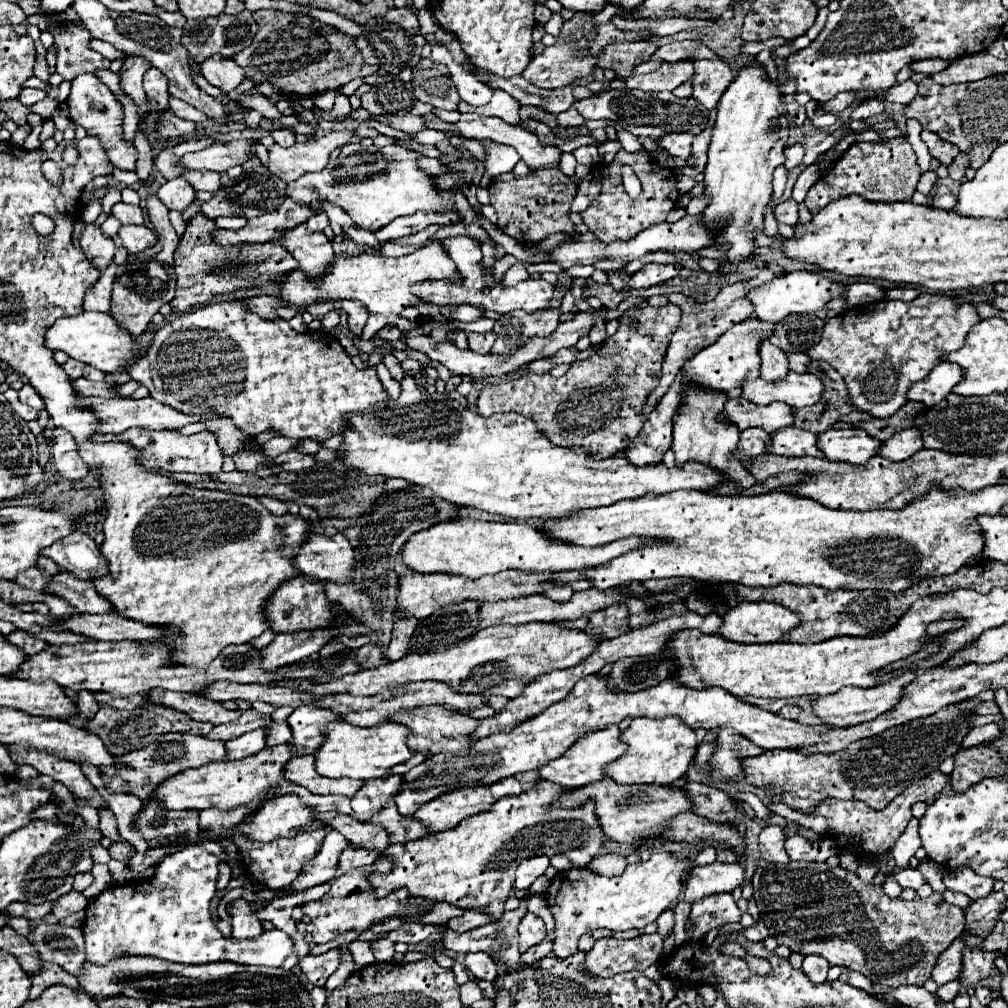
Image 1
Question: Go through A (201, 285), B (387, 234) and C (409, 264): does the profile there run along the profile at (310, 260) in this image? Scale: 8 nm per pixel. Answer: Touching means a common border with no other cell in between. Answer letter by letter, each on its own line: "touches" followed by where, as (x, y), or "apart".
A: touches (290, 253)
B: apart
C: touches (320, 278)

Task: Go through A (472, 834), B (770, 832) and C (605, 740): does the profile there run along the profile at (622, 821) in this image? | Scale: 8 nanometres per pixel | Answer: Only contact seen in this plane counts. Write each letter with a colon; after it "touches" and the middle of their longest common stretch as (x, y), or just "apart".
A: touches (580, 806)
B: apart
C: touches (591, 782)

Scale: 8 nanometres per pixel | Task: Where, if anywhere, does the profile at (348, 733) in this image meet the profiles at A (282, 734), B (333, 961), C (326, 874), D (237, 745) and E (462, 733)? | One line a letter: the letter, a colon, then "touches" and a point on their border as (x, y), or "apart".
A: apart
B: apart
C: apart
D: apart
E: touches (409, 735)

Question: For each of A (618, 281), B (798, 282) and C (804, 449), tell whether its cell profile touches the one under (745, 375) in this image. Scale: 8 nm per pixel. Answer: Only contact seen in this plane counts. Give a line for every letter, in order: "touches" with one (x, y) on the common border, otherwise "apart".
A: apart
B: touches (763, 319)
C: apart

